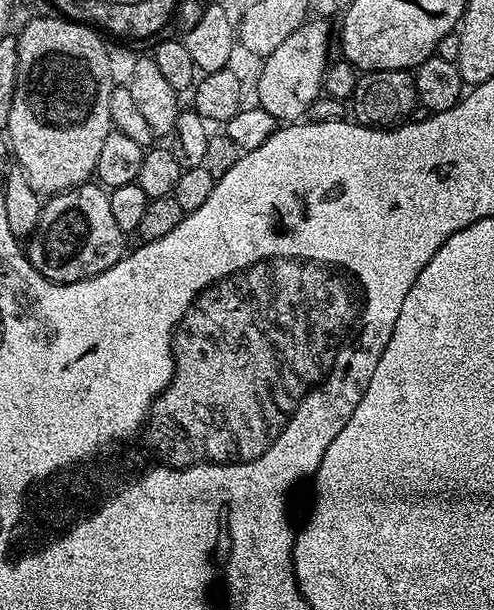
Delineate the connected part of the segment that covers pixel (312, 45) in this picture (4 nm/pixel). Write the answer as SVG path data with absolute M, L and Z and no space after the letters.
M321 18L306 19L305 23L299 26L299 30L291 34L291 38L286 38L276 50L271 50L271 54L263 59L263 70L259 74L259 107L267 110L267 114L271 114L279 122L300 121L305 115L307 106L311 106L311 102L322 95L325 72L331 64L329 28L325 24L328 23Z

